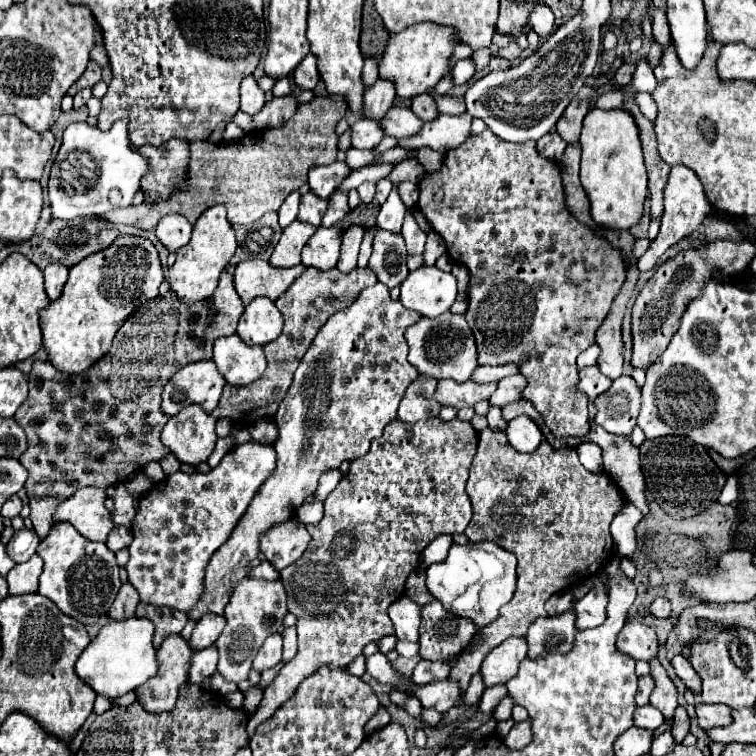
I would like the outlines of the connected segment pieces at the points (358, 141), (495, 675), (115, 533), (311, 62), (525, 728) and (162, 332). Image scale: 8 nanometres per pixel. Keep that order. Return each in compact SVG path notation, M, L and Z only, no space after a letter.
M358 119L352 125L352 147L354 149L374 149L382 141L384 135L386 135L384 129L376 121Z
M510 637L492 649L480 667L480 677L486 687L506 683L518 673L518 665L527 655L526 643L520 637Z
M114 527L112 533L110 533L110 537L108 537L108 541L106 541L106 545L108 545L114 553L120 551L120 549L130 547L130 543L132 543L132 533L130 533L126 527Z
M310 53L308 57L302 59L302 65L298 65L298 69L294 69L294 81L298 87L302 89L314 89L320 73L318 73L318 65L316 65L316 57Z
M530 719L528 721L522 721L522 723L516 723L512 727L512 731L506 735L504 743L506 747L510 749L522 749L526 747L528 743L532 741L532 727L530 727Z
M224 269L216 291L206 301L186 305L178 295L174 295L174 291L168 291L166 295L158 295L142 305L118 329L110 353L106 353L96 365L80 375L62 373L48 361L32 363L32 371L28 373L30 395L16 411L14 421L18 421L28 437L28 447L22 453L20 463L28 471L28 481L24 487L30 501L30 519L40 539L46 537L54 525L54 509L74 491L88 485L110 487L114 483L122 483L146 463L160 461L170 453L170 449L166 449L166 445L160 441L160 431L168 421L160 405L164 385L170 381L172 373L184 365L212 359L214 341L222 335L236 333L242 313L244 303L234 289L234 273Z

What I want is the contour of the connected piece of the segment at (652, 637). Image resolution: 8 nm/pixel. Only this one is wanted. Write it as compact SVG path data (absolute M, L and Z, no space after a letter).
M626 621L624 629L618 633L616 639L618 651L630 655L632 659L652 661L658 657L658 637L656 631L640 621Z

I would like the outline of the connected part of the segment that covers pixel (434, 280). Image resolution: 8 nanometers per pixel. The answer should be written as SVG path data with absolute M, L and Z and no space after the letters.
M418 267L400 285L400 303L424 317L438 317L456 301L456 279L438 267Z

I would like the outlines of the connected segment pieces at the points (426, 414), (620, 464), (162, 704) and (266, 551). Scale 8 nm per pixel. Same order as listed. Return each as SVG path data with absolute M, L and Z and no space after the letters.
M420 375L416 381L412 381L404 393L404 399L398 409L398 419L406 423L416 421L430 421L440 415L442 405L434 399L434 389L438 387L438 379Z
M591 423L585 440L602 447L606 473L610 473L622 493L642 511L642 515L648 515L650 505L646 501L646 483L640 469L638 447L632 445L630 437L606 434L602 427Z
M170 635L158 649L160 671L146 685L138 687L138 701L144 709L152 713L170 711L178 699L178 691L184 683L188 683L190 659L194 657L194 649L190 649L188 639L182 635Z
M290 519L274 525L262 535L260 551L276 569L282 571L284 567L292 565L302 557L308 543L310 533L306 531L306 527L300 521Z

